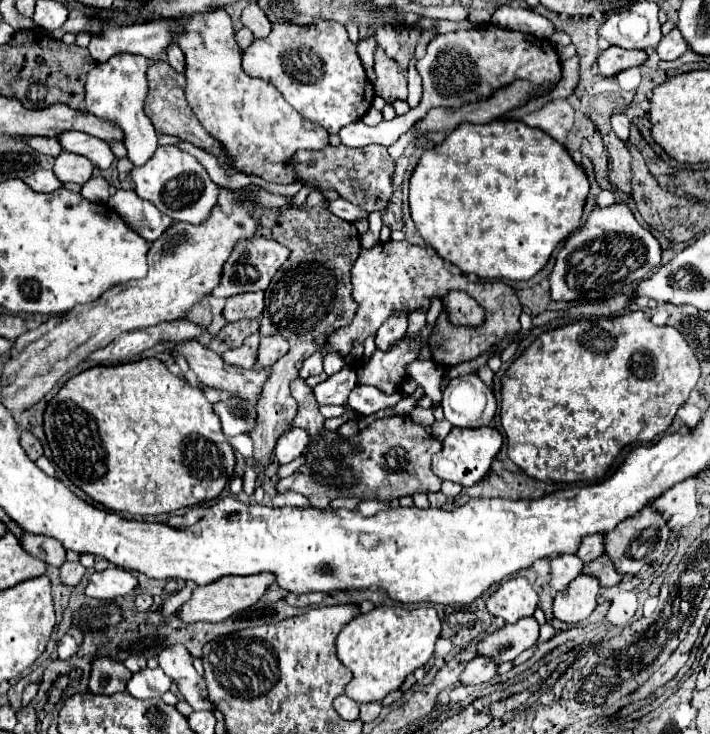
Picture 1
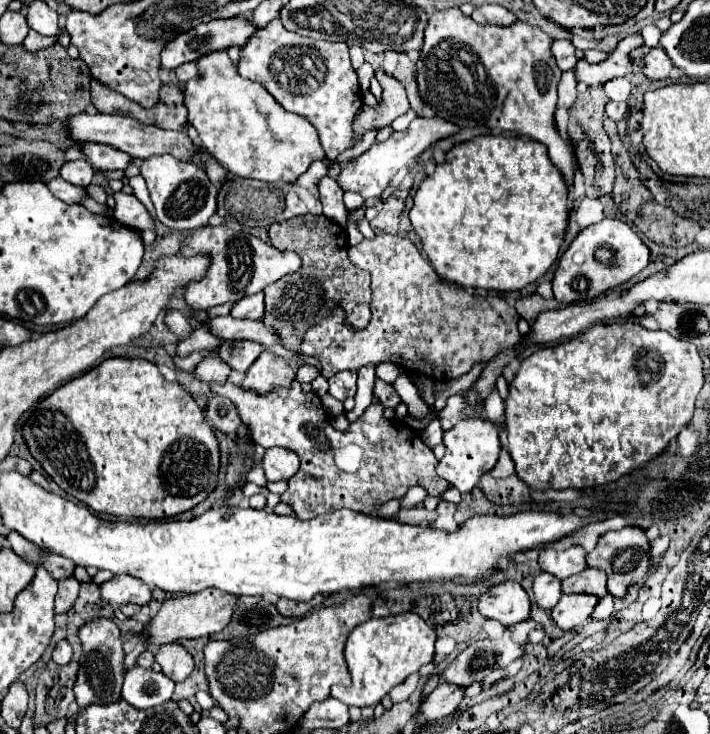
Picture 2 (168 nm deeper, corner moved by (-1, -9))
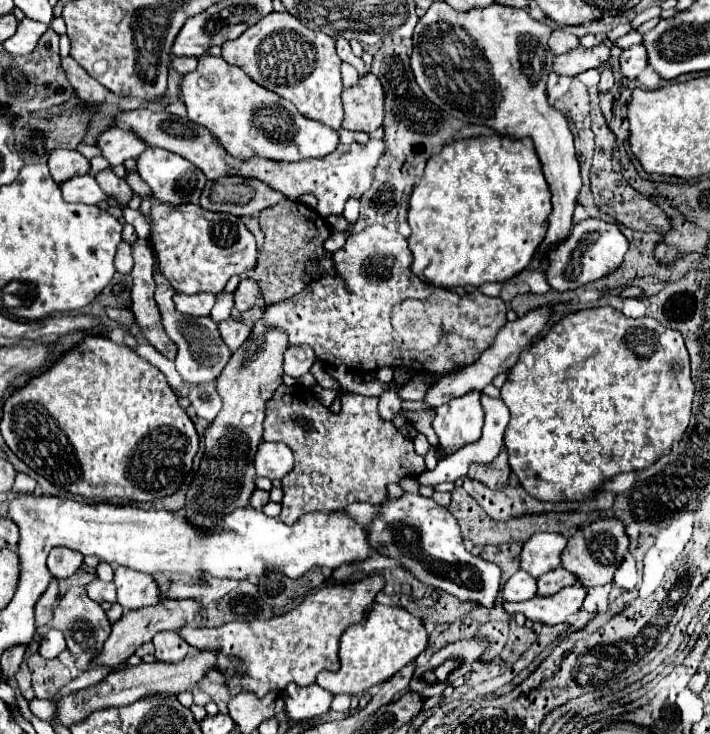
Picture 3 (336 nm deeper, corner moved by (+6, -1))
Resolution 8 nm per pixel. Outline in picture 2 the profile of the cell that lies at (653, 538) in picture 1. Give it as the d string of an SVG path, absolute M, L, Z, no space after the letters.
M624 527L620 531L604 533L598 539L594 551L588 553L586 563L588 563L588 567L596 567L596 569L606 571L606 575L608 575L608 591L614 597L624 597L626 589L632 585L632 581L638 579L638 577L644 577L652 567L650 541L646 537L646 531L642 527Z

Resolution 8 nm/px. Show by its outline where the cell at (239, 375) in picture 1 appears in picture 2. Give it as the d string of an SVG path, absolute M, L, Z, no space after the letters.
M232 381L210 385L210 389L236 405L258 445L288 447L300 457L298 473L280 495L282 503L290 505L300 519L312 519L318 513L330 513L342 507L374 515L374 505L400 499L414 485L424 487L434 497L442 497L448 489L448 483L434 471L438 459L422 441L420 431L390 419L376 423L376 405L370 405L346 433L340 433L330 425L320 397L316 393L304 393L298 381L266 395L242 389Z

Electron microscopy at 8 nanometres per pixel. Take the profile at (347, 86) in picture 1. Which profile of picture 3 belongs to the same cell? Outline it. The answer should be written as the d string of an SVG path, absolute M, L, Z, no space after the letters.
M269 13L241 37L225 41L221 49L221 57L227 63L237 65L255 83L291 101L301 115L317 119L331 129L341 129L341 59L329 35L307 29L291 13Z

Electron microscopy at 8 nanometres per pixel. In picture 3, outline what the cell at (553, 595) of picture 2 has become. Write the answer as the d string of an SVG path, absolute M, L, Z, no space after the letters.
M517 571L509 577L509 581L501 589L501 597L505 601L527 601L537 593L537 579L525 571Z

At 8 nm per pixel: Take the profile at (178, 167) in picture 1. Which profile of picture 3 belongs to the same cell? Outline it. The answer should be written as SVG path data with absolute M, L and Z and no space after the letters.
M147 147L137 157L137 171L145 179L145 183L151 187L153 197L163 203L171 203L171 205L199 203L199 195L201 195L205 181L207 181L205 175L201 173L201 169L197 169L193 163L189 163L187 159L183 159L175 153L159 149L159 147Z

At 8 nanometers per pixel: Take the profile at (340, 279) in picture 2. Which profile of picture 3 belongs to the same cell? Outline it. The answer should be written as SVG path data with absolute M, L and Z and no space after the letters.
M279 201L277 205L271 205L269 209L263 209L259 213L261 229L265 233L265 243L259 249L259 259L255 273L251 275L259 287L263 297L269 303L277 303L281 299L289 299L297 293L301 293L309 281L311 275L305 273L305 263L311 259L319 259L319 273L333 273L333 261L331 253L323 249L323 241L331 235L327 221L313 209L305 207L299 201Z

